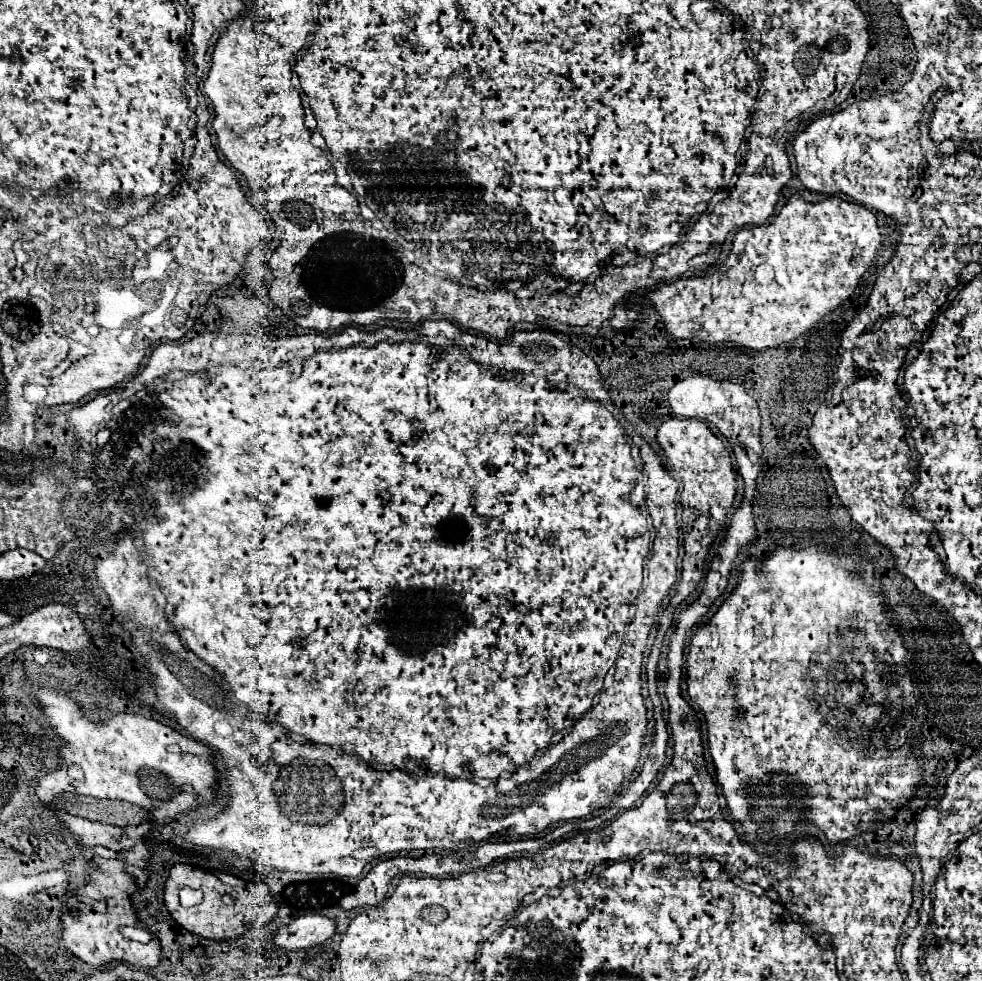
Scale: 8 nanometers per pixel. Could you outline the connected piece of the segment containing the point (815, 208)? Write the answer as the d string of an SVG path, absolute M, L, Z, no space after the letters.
M800 194L790 196L790 200L782 206L780 214L774 218L772 224L762 224L762 226L746 226L742 230L738 230L734 240L732 240L732 248L730 254L726 258L726 262L716 268L710 276L690 276L690 278L678 278L654 292L650 292L646 296L646 300L650 302L650 306L656 310L656 314L660 316L660 324L666 330L666 334L672 340L690 340L690 342L710 342L710 344L720 344L720 342L734 342L738 346L750 348L750 350L768 350L768 348L776 348L780 344L788 344L794 342L796 338L800 338L802 334L806 334L814 324L818 324L826 314L830 314L832 310L836 310L840 304L846 302L846 298L850 298L862 278L862 274L866 272L864 268L870 268L878 247L882 242L879 226L877 224L876 216L872 210L864 208L862 204L856 202L846 202L840 196L828 196L824 202L806 202Z

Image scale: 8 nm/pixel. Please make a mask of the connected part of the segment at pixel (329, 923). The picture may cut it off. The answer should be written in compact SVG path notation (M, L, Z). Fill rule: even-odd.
M306 914L278 928L278 932L272 936L272 942L284 950L304 950L322 944L334 932L336 932L334 920L320 914Z

